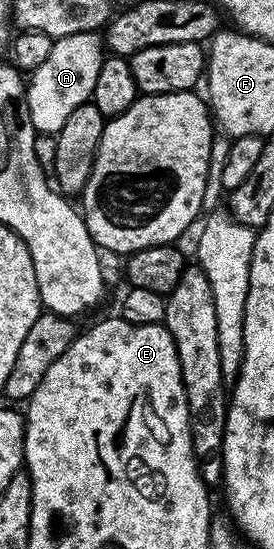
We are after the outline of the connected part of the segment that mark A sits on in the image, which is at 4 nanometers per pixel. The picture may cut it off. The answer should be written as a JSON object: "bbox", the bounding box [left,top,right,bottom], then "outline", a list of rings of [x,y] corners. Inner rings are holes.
{"bbox":[26,32,105,134],"outline":[[[81,32],[77,36],[65,36],[52,41],[49,56],[41,63],[41,68],[33,71],[35,82],[31,80],[26,83],[29,114],[32,116],[33,128],[38,130],[39,134],[59,134],[72,112],[81,108],[81,104],[91,101],[93,84],[97,84],[97,72],[101,72],[104,57],[105,42],[98,33]]]}

